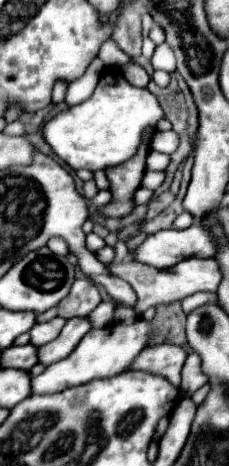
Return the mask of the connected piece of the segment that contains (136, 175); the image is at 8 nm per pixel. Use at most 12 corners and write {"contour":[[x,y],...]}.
{"contour":[[154,128],[124,164],[106,168],[112,202],[100,206],[104,218],[124,218],[134,210],[144,158]]}

